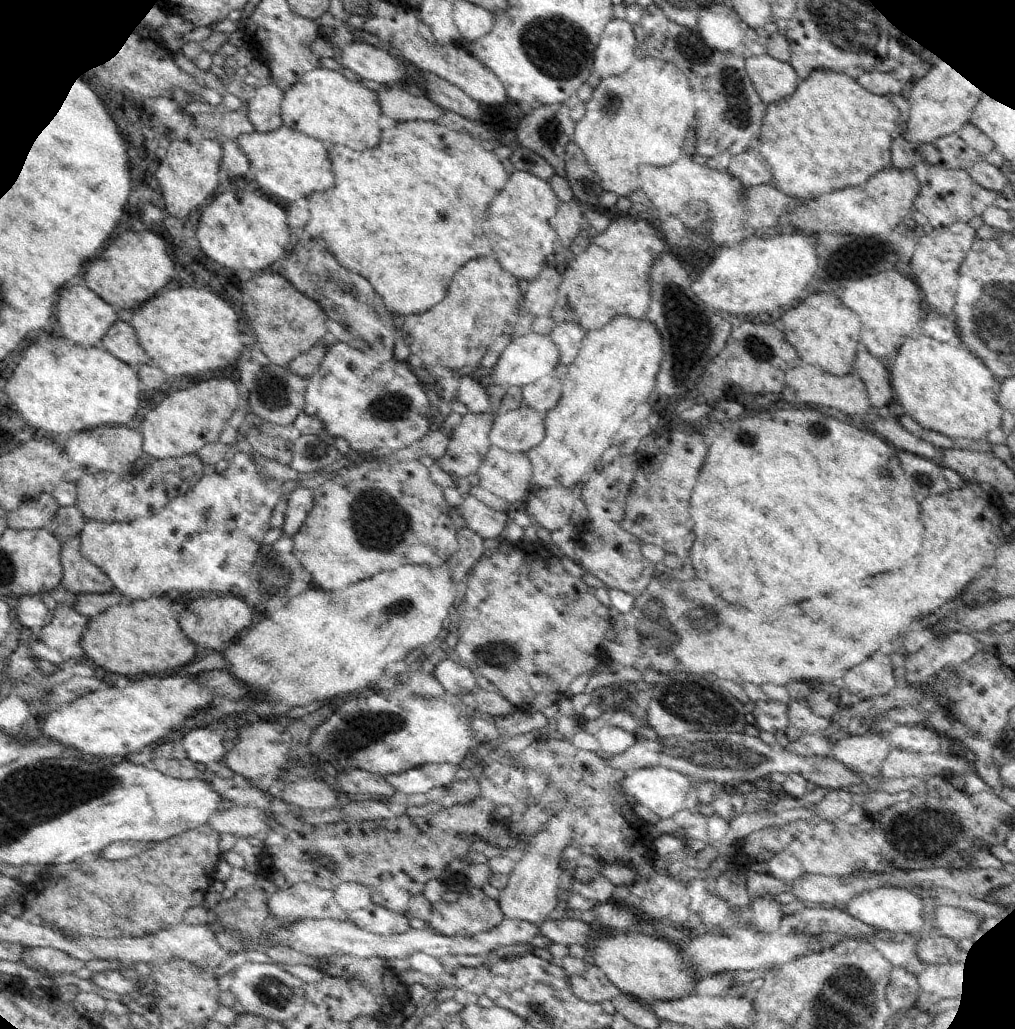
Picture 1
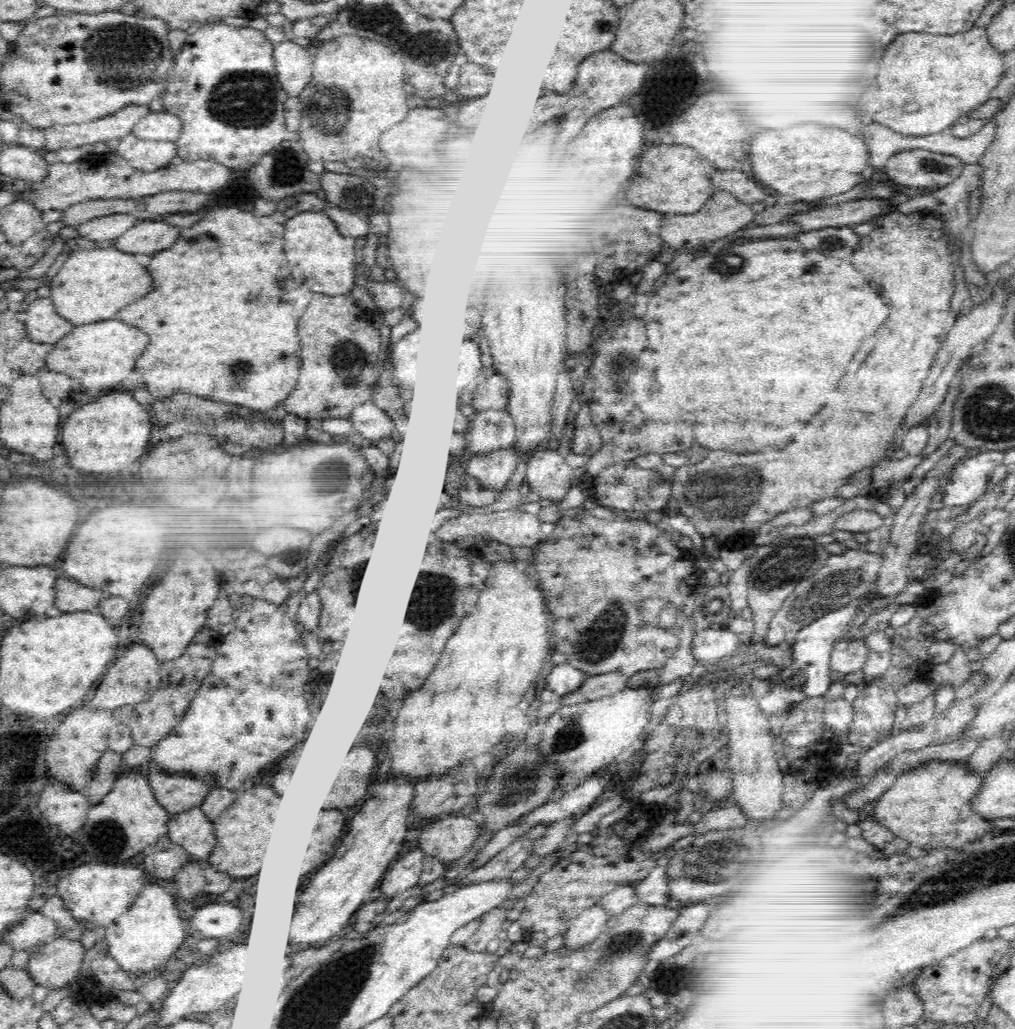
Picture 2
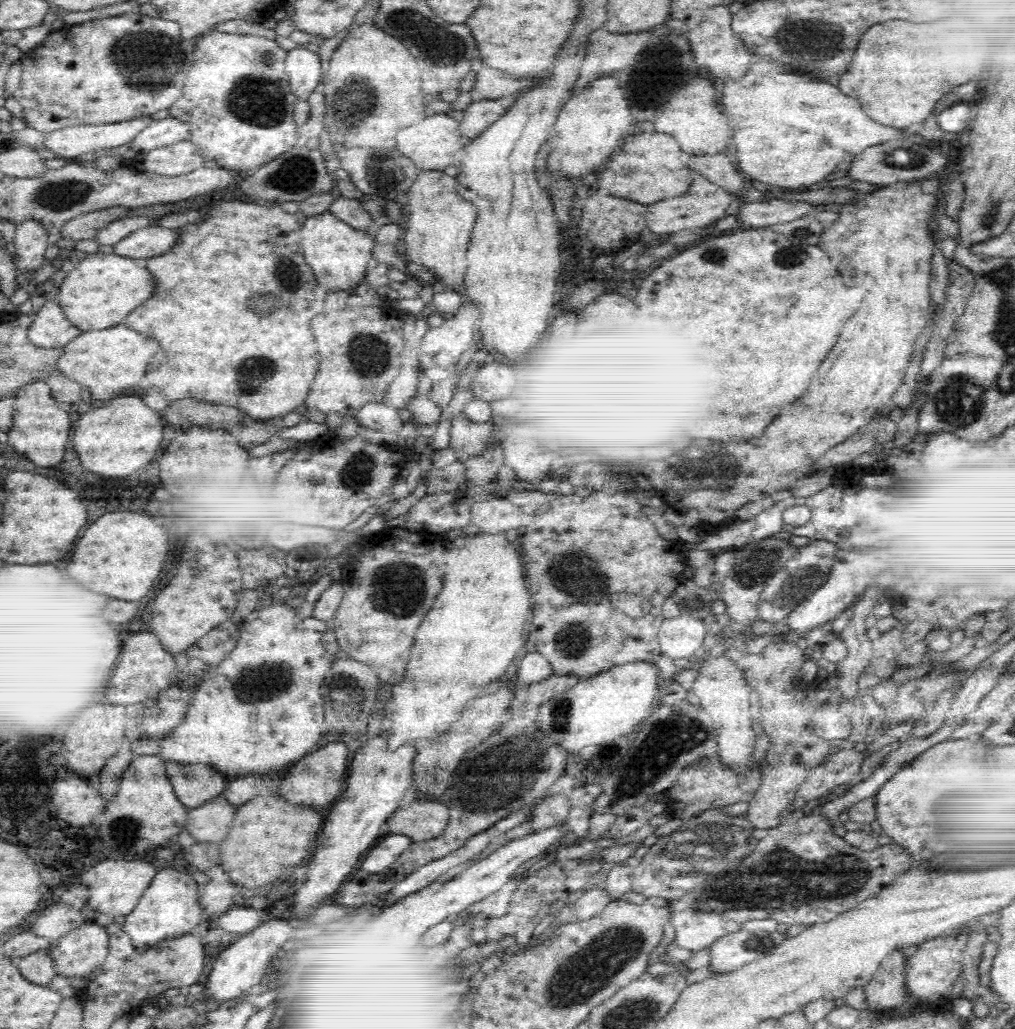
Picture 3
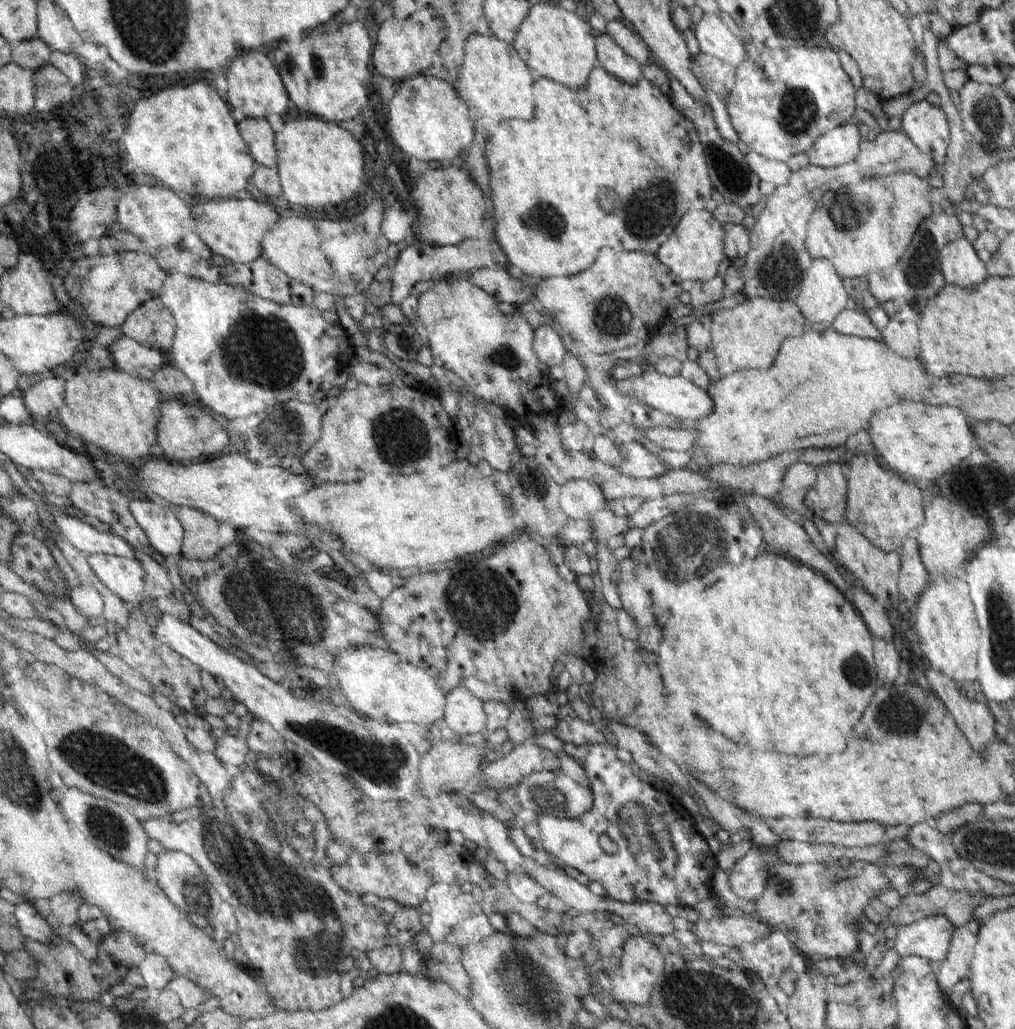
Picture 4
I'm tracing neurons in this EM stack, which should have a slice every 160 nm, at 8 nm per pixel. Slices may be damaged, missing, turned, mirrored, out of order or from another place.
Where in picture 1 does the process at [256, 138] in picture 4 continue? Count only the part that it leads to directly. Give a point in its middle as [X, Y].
[120, 340]

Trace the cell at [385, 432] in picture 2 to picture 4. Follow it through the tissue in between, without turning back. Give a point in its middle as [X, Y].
[547, 343]

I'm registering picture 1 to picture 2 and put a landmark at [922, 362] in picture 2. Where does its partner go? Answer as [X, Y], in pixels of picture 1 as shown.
[916, 612]

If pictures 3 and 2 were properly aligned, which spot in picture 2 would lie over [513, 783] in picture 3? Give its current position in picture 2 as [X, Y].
[529, 788]

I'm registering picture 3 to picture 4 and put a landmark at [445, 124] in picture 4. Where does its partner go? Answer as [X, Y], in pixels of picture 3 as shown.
[123, 424]

